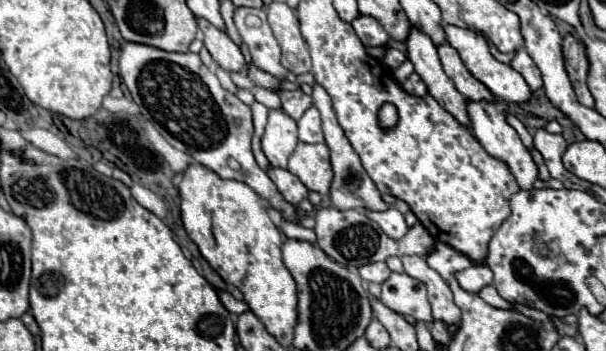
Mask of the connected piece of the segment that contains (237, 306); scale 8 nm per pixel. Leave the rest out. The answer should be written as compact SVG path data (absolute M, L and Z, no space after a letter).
M220 291L220 301L222 301L222 305L224 305L232 315L242 315L242 313L246 313L246 311L250 309L244 301L236 301L228 291Z

